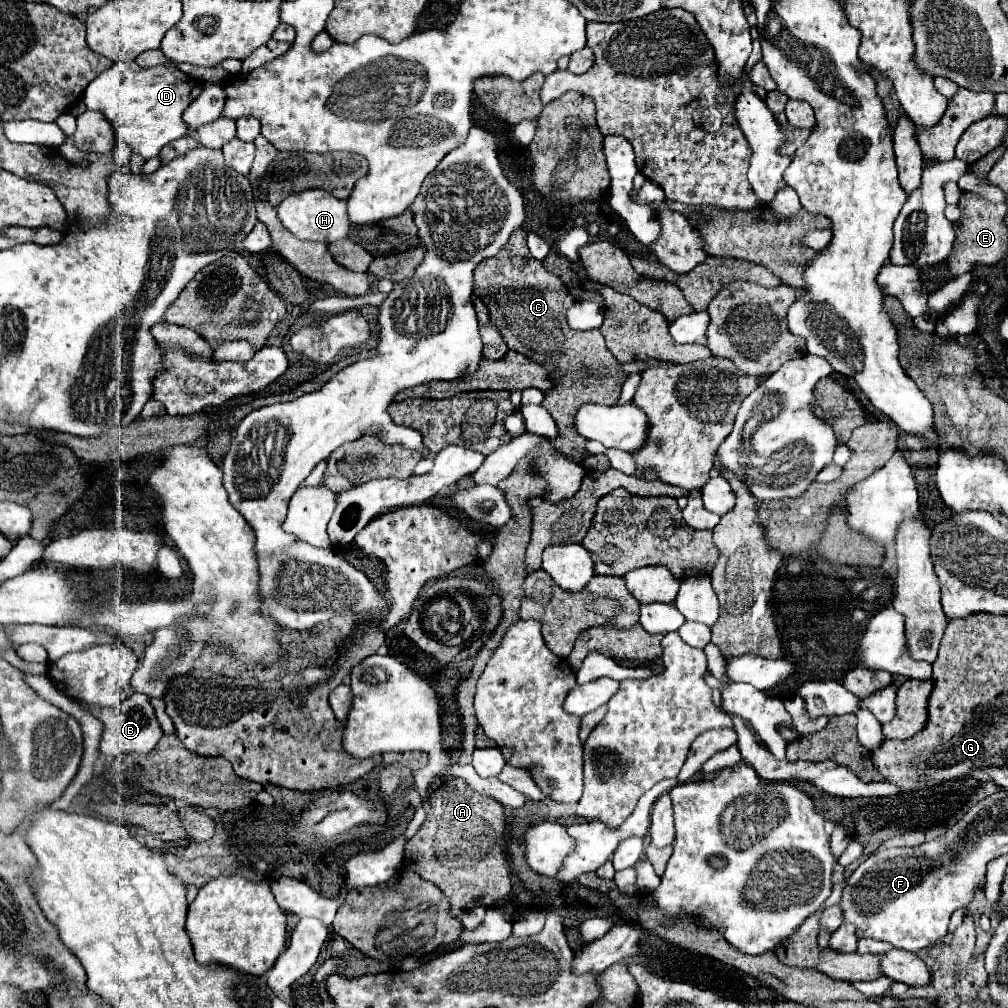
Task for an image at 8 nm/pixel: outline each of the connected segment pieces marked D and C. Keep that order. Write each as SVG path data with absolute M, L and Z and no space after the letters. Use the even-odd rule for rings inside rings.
M136 61L114 63L98 75L84 91L82 101L92 111L102 111L114 127L116 141L128 145L144 159L158 157L160 149L170 141L184 137L188 125L182 119L184 109L200 95L204 83L182 73L176 65L140 67Z
M520 243L516 245L506 245L500 249L500 255L494 255L490 259L484 259L476 271L474 271L474 295L480 297L488 311L490 311L490 321L498 327L498 331L502 333L504 341L508 343L510 349L534 359L536 363L542 363L542 365L552 365L554 369L554 381L556 381L556 387L552 391L546 393L542 405L544 409L550 411L550 415L556 419L556 425L560 429L560 435L556 441L550 441L558 451L562 451L570 461L572 461L572 453L576 449L584 449L584 457L580 463L584 463L584 459L588 457L588 451L586 451L586 439L582 435L576 433L576 427L572 425L572 417L574 417L574 411L584 405L584 403L598 403L598 405L614 405L620 397L620 389L624 385L624 375L618 373L618 361L612 357L612 353L606 349L604 345L604 335L600 333L600 329L590 329L590 331L574 331L568 327L566 323L566 309L574 303L574 297L570 295L570 291L564 287L564 283L552 275L550 271L546 271L542 267L540 261L536 259L526 259L524 267L520 265ZM584 367L592 367L592 369L598 369L598 367L606 367L608 373L604 377L590 377L588 373L584 373Z

